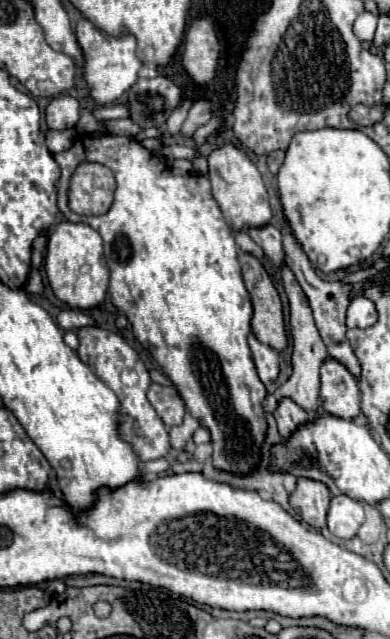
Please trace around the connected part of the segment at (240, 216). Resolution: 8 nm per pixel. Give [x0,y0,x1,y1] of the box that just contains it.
[209,145,271,229]

